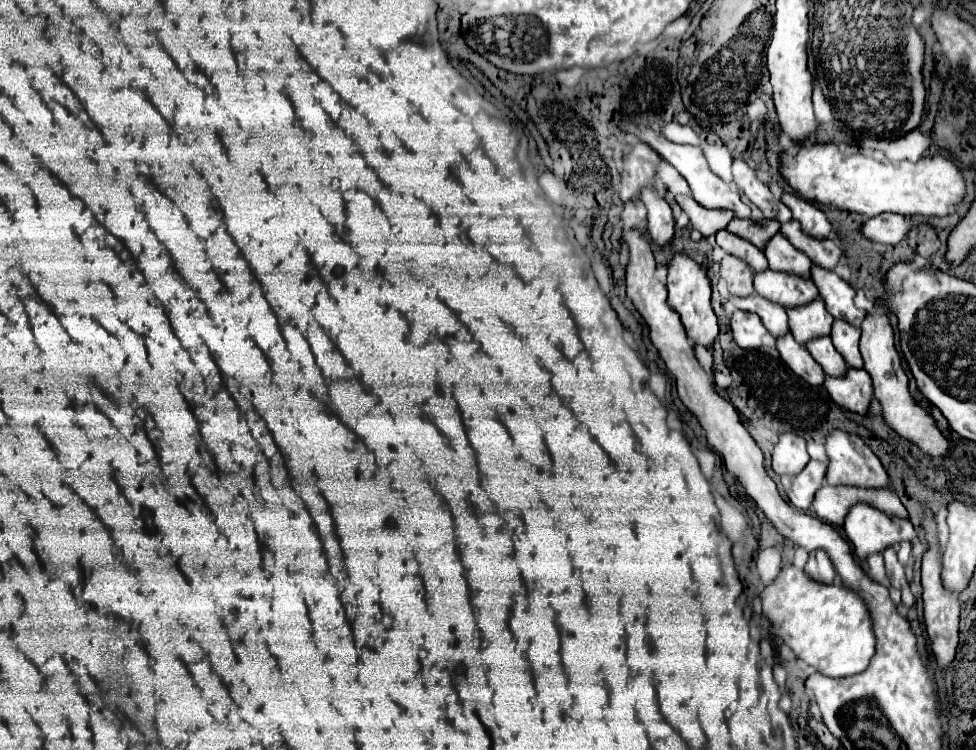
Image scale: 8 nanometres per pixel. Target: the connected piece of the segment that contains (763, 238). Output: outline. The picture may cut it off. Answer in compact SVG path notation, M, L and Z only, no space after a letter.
M733 218L731 224L727 226L731 232L743 236L745 240L749 240L751 244L755 244L757 248L763 248L765 242L779 232L781 224L777 220L767 220L767 218L751 218L751 220L743 220L743 218Z

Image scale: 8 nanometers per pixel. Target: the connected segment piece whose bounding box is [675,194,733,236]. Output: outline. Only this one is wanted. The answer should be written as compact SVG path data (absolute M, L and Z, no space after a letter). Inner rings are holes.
M675 196L677 204L683 208L683 212L689 216L691 226L697 228L703 236L711 236L715 234L719 228L725 228L729 224L729 220L733 218L733 212L727 210L709 210L703 208L701 204L697 204L691 196Z

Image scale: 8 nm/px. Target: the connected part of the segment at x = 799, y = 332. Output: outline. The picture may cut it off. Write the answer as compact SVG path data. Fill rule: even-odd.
M815 298L811 304L803 304L803 308L787 308L791 334L799 344L809 342L815 336L831 334L833 316L827 312L821 298Z

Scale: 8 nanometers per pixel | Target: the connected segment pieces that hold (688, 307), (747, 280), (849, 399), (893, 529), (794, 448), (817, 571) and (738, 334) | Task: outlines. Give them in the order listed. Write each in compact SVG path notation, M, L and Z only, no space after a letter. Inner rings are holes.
M677 252L669 258L667 264L667 290L669 290L669 304L679 312L681 322L687 330L687 336L693 338L697 344L711 346L713 340L717 338L717 316L711 308L711 282L699 262L689 258L683 252Z
M729 254L721 260L721 278L727 282L733 296L751 296L753 276L755 272L751 272L751 268L747 268L747 264L743 264L737 256Z
M847 368L847 372L839 378L835 376L825 376L823 386L831 394L833 402L839 404L841 408L865 414L869 410L869 400L871 400L871 376L865 370L857 368Z
M859 502L849 510L843 530L859 558L867 558L873 552L883 552L903 540L913 542L917 538L909 518L891 518L865 502Z
M785 432L779 436L779 442L773 448L773 470L775 474L799 474L809 462L809 454L805 450L805 438Z
M815 550L809 554L809 560L805 564L805 572L817 582L825 582L825 584L835 582L833 562L829 560L829 556L823 550Z
M737 310L731 316L731 330L735 342L741 348L759 348L763 344L763 336L767 334L767 328L763 326L761 318L743 310Z

